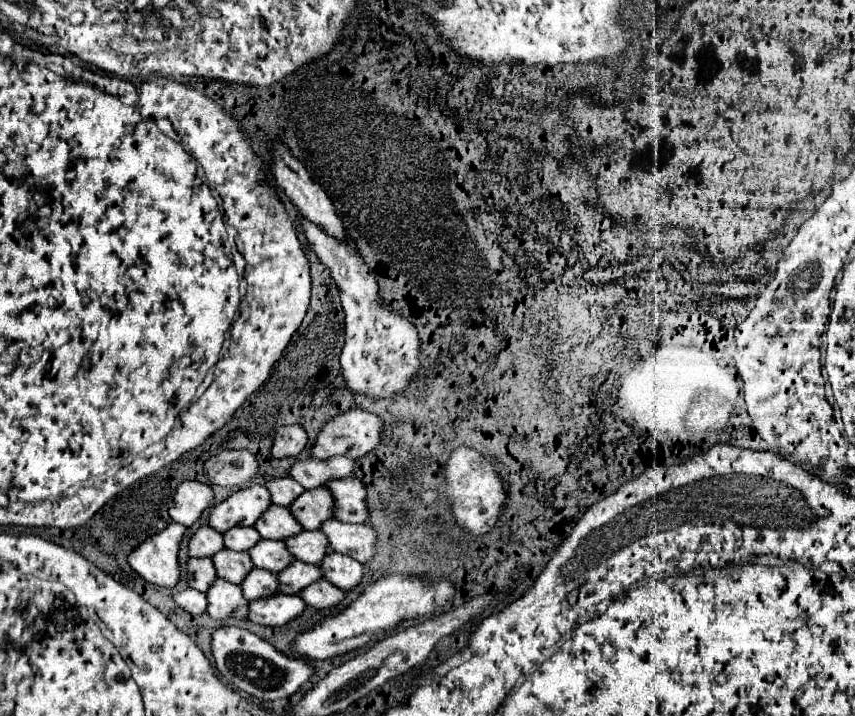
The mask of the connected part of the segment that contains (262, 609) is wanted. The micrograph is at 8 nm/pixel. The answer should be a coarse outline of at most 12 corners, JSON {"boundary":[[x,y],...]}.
{"boundary":[[275,593],[249,603],[259,625],[285,625],[303,611],[297,595]]}

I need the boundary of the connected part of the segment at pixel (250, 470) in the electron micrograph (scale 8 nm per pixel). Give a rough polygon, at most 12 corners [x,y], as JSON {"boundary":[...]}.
{"boundary":[[221,451],[205,461],[211,485],[237,487],[257,471],[249,451]]}

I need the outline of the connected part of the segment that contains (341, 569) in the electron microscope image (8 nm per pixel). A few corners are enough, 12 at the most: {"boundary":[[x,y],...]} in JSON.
{"boundary":[[327,553],[319,567],[341,591],[353,589],[363,565],[341,553]]}

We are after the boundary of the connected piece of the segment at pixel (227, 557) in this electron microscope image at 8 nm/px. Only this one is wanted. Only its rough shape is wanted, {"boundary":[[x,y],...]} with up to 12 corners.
{"boundary":[[247,553],[211,557],[217,577],[237,583],[253,569]]}

